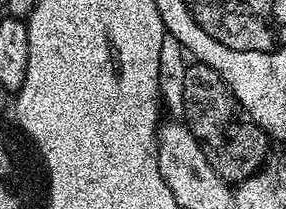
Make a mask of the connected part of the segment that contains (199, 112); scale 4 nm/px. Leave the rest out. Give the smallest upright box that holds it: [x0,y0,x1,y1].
[182,62,269,182]

